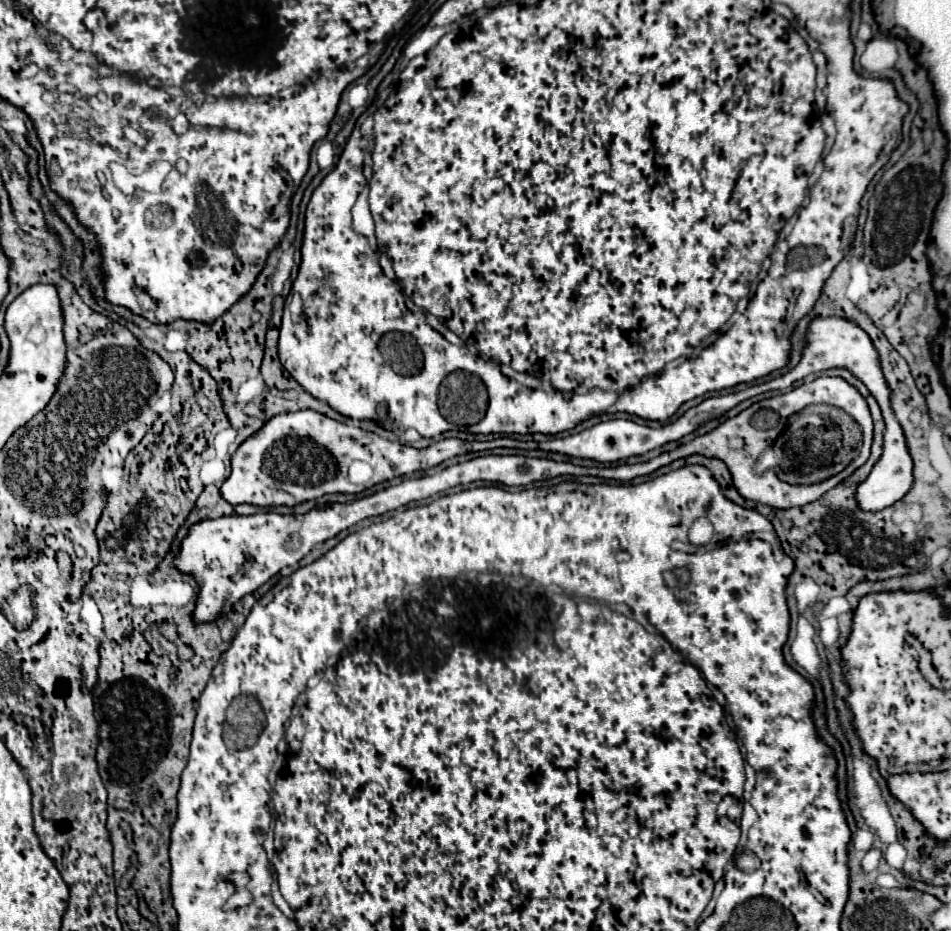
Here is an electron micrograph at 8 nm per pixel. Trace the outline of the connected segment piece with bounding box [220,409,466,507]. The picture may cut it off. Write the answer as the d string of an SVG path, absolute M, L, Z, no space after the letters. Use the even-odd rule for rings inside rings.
M304 409L296 413L282 413L268 419L260 431L250 435L232 455L232 473L220 487L220 495L230 505L252 504L298 505L322 497L326 493L360 493L380 481L390 481L414 471L440 465L454 455L466 453L466 443L456 439L442 439L426 449L414 449L398 441L388 441L376 433L334 421L318 411ZM352 461L366 461L372 465L374 475L364 485L354 485L348 479Z

